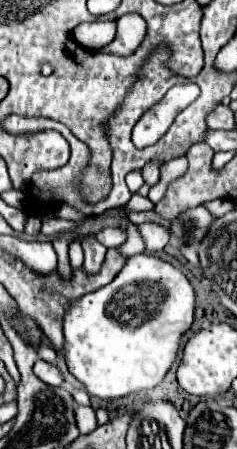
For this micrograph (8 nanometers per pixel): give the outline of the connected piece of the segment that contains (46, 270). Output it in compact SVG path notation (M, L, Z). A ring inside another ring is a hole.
M16 238L16 258L42 274L50 274L58 266L56 252L50 242L22 242Z

